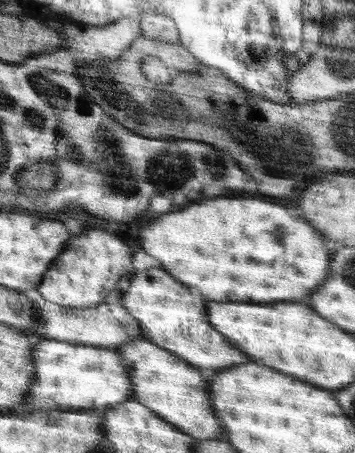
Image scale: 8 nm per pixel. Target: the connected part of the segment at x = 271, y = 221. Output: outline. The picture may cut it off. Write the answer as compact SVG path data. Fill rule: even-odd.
M251 197L195 201L195 205L156 215L138 231L143 251L155 257L169 275L197 287L205 298L263 304L301 302L327 282L332 255L321 234L319 228L287 213L283 205ZM251 253L261 257L253 259Z

